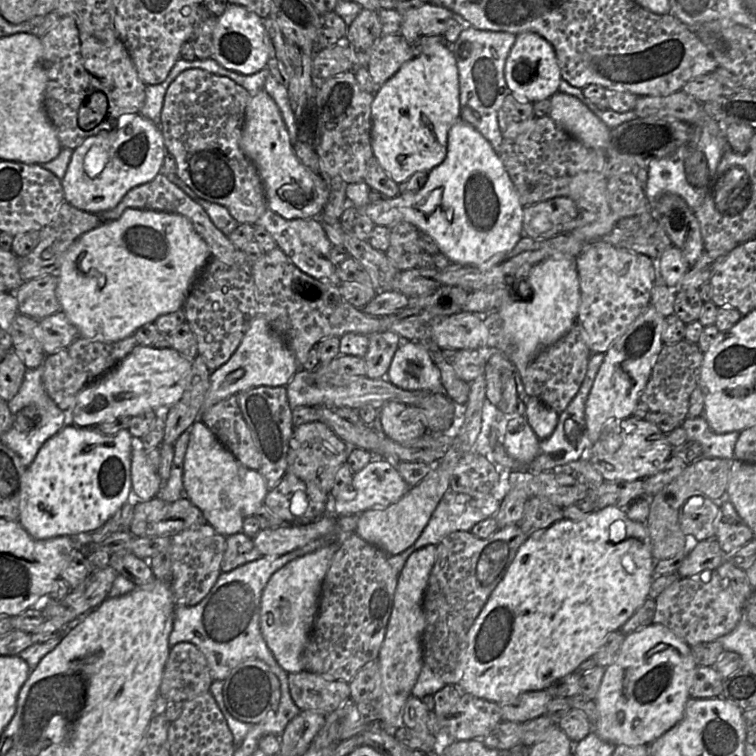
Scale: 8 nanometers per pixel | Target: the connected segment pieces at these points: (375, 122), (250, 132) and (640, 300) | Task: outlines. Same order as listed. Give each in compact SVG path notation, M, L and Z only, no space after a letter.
M437 43L404 63L374 94L371 104L373 156L398 184L416 172L429 172L444 161L449 129L459 119L456 60L447 43Z
M264 89L247 103L240 147L259 173L271 211L285 219L320 217L328 202L329 185L297 158L281 111Z
M595 240L576 258L576 267L580 285L577 324L591 353L606 353L650 304L655 280L654 260Z

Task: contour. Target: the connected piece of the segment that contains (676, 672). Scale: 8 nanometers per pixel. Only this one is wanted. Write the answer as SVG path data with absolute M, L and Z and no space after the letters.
M650 624L625 636L614 662L605 668L598 693L594 699L597 719L593 732L613 745L650 745L683 718L686 704L691 698L690 682L697 664L691 647L665 626Z

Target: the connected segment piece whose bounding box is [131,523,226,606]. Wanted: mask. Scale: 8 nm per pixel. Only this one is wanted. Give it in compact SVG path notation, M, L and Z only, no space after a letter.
M209 524L198 525L174 535L134 537L131 552L146 563L160 551L167 551L171 562L171 589L176 605L198 604L215 584L221 571L221 562L226 549L226 536L217 533Z

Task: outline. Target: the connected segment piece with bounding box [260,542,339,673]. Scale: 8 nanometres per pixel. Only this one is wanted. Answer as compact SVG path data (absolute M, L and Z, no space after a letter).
M334 542L293 559L270 577L262 592L261 633L276 661L287 673L305 670L303 651L319 610L322 582L338 549L339 543Z

